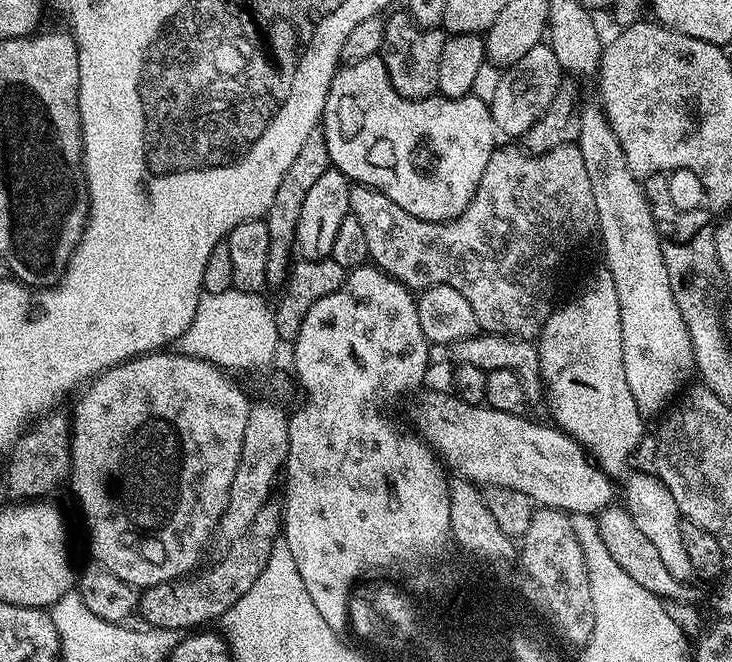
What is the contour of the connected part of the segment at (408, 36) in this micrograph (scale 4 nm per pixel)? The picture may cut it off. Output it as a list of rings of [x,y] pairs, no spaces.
[[[393,11],[392,17],[384,20],[384,37],[379,55],[384,58],[384,65],[390,74],[390,82],[398,94],[402,94],[407,100],[424,100],[428,96],[435,96],[438,92],[438,58],[442,58],[442,46],[446,36],[440,28],[419,28],[412,21],[407,11]]]

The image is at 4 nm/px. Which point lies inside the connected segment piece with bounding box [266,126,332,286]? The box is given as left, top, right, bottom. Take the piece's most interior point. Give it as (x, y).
(313, 160)

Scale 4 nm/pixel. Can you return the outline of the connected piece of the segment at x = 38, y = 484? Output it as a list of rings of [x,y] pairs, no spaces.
[[[48,414],[35,421],[16,441],[8,464],[8,488],[15,499],[31,502],[48,498],[60,483],[69,479],[72,470],[72,449],[70,447],[70,420],[67,415]]]

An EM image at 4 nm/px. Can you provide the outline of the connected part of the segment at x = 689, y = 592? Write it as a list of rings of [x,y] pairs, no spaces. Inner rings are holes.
[[[618,504],[609,505],[597,517],[597,528],[599,536],[606,543],[610,556],[618,562],[618,566],[630,575],[630,578],[637,582],[638,586],[643,586],[650,590],[659,598],[672,599],[688,605],[701,605],[704,598],[703,592],[695,584],[688,585],[685,581],[678,580],[670,574],[670,570],[663,565],[663,559],[659,551],[652,545],[650,538],[642,533],[634,518],[625,507],[618,507]]]

